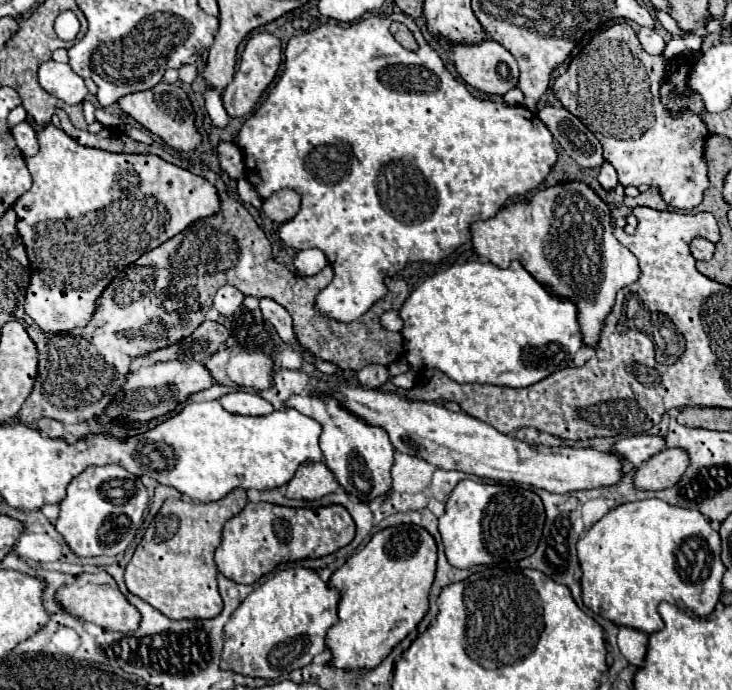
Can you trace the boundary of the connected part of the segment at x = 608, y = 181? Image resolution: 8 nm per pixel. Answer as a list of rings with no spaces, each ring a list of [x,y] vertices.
[[[605,162],[605,164],[601,166],[601,172],[599,172],[599,176],[597,176],[597,182],[599,182],[601,188],[607,190],[607,192],[611,192],[611,190],[617,188],[617,184],[619,184],[617,172],[615,172],[615,168],[613,168],[609,162]]]

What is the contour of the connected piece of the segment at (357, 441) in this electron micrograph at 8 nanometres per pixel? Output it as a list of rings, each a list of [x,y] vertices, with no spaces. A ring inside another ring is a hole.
[[[291,396],[285,406],[295,408],[311,418],[315,418],[323,426],[323,434],[319,438],[323,458],[327,468],[333,472],[335,480],[341,488],[351,496],[351,500],[371,502],[377,496],[387,496],[391,492],[391,466],[393,466],[393,444],[385,430],[375,428],[343,410],[337,400],[331,396]]]

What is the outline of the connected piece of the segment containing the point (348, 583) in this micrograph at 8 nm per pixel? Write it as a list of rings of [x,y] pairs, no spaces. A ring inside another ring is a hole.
[[[409,524],[377,532],[363,550],[335,570],[329,588],[339,594],[339,622],[325,634],[325,646],[331,650],[329,666],[363,670],[381,664],[427,614],[435,562],[437,546],[433,536],[425,528]]]

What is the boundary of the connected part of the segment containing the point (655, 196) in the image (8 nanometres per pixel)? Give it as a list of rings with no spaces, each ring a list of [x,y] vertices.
[[[651,188],[651,190],[647,190],[647,192],[641,192],[637,198],[625,196],[625,206],[629,206],[629,208],[647,206],[647,208],[655,208],[655,210],[673,210],[673,208],[669,208],[669,206],[663,202],[663,198],[661,198],[661,194],[659,194],[657,188]]]

